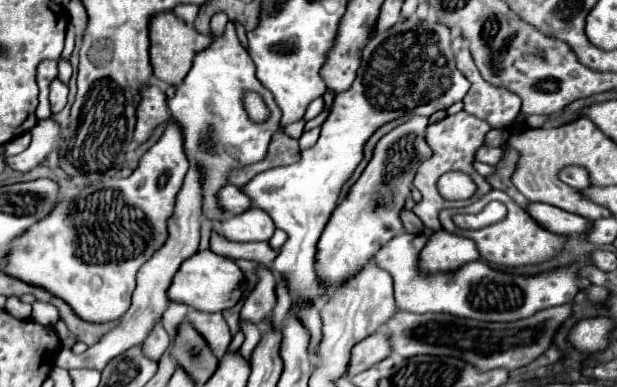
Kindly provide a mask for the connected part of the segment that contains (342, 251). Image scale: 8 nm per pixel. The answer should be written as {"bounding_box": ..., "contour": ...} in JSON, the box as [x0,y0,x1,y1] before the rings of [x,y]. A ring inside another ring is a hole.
{"bounding_box":[318,116,432,290],"contour":[[[412,116],[408,122],[386,134],[376,150],[362,176],[350,188],[346,200],[338,204],[332,212],[330,222],[324,228],[324,234],[318,242],[318,276],[328,282],[328,288],[334,290],[352,270],[360,270],[364,258],[372,258],[390,238],[402,232],[400,210],[410,198],[412,178],[418,166],[432,156],[430,146],[426,144],[426,116]]]}

